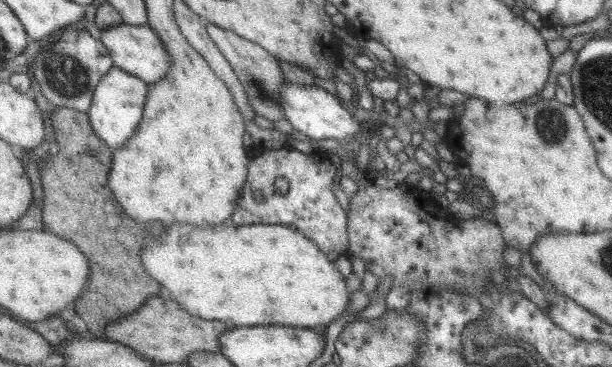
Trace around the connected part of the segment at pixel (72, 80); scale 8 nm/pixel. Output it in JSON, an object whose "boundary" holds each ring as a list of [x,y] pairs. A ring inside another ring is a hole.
{"boundary":[[[86,29],[78,30],[75,41],[58,40],[41,49],[31,65],[34,68],[34,77],[40,86],[41,92],[51,105],[55,107],[70,107],[87,112],[94,98],[94,89],[100,79],[109,73],[114,66],[113,58],[101,40],[95,39]]]}

